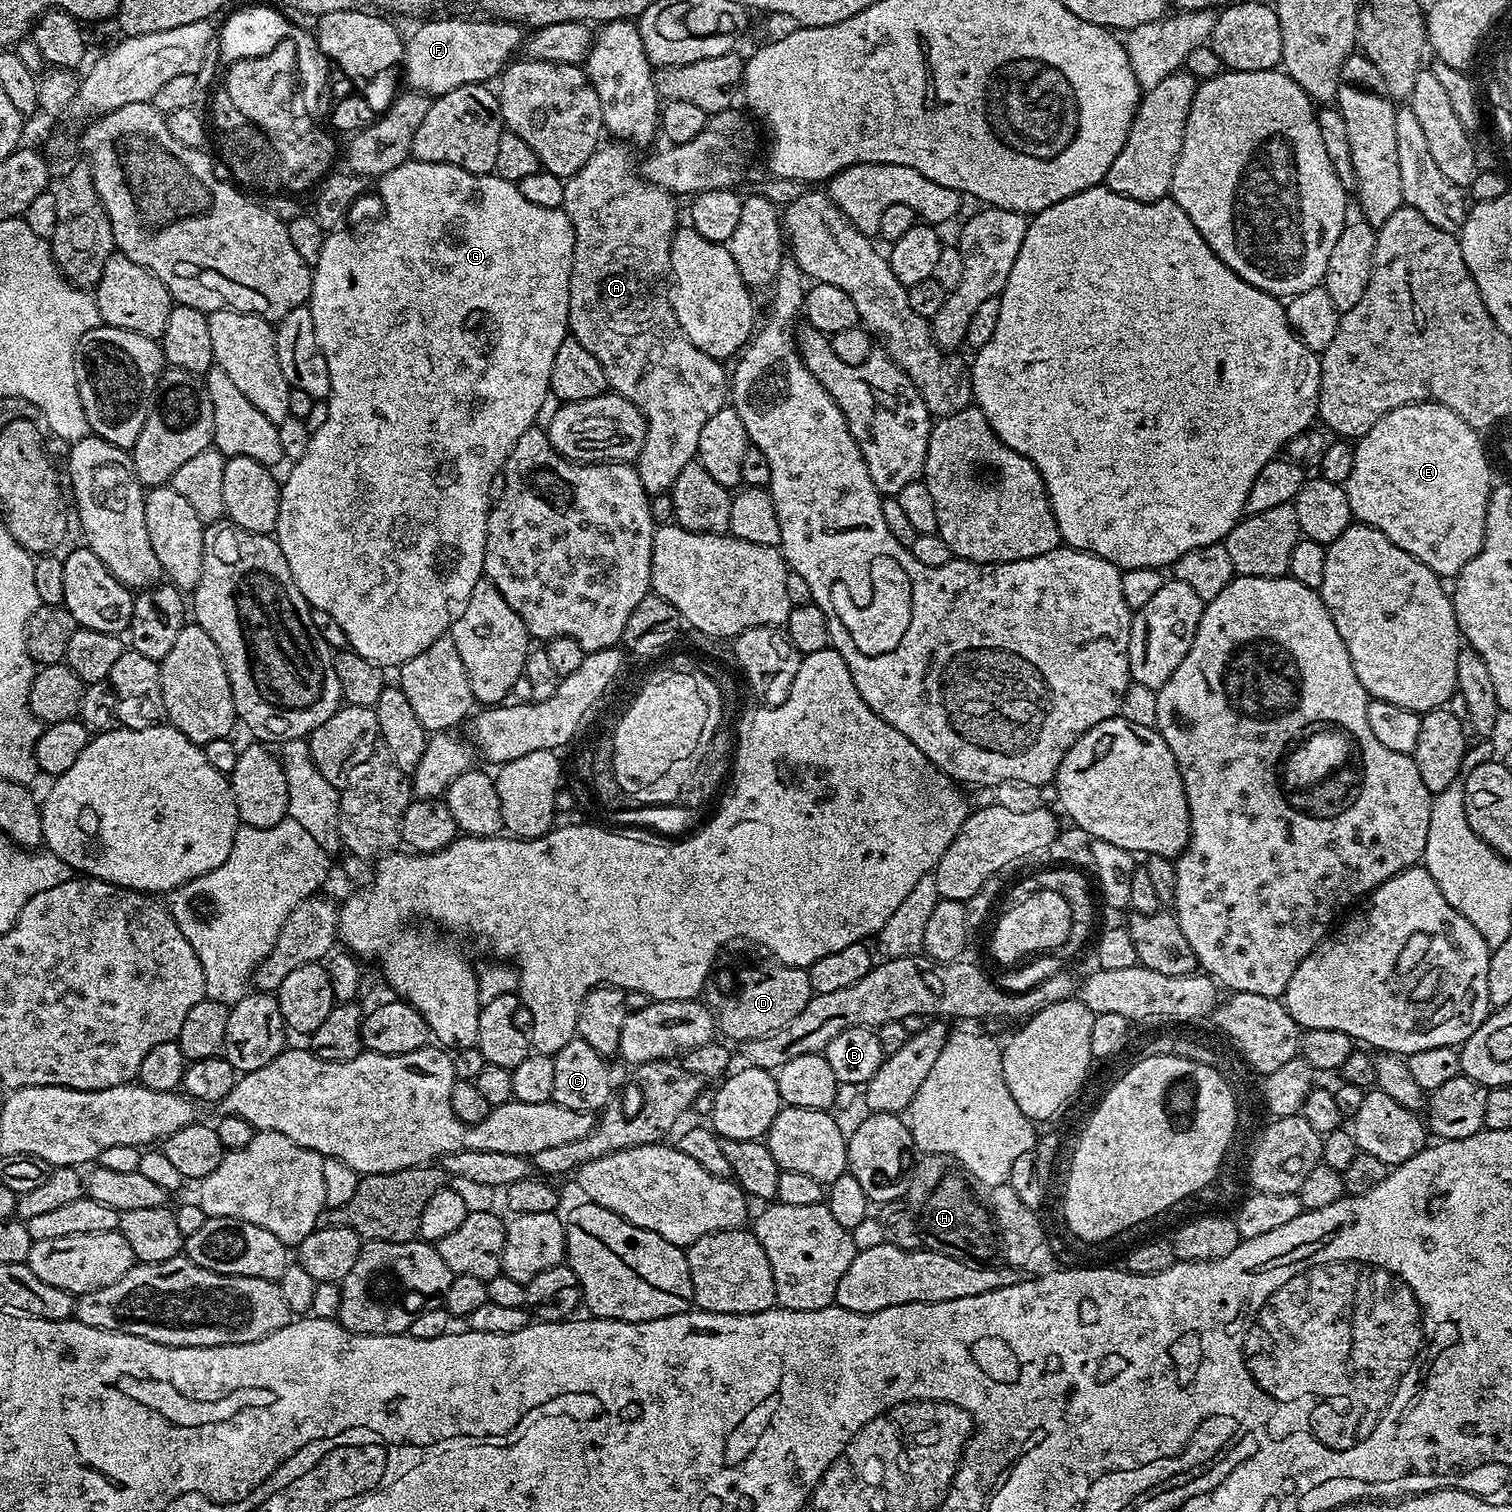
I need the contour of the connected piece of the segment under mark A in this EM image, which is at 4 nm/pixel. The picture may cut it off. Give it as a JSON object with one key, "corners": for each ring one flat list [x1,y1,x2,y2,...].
{"corners":[[616,142,601,143,596,152,582,166,582,170,578,170,578,174,569,176,564,180,562,210,568,215,576,235,576,252,572,257,572,277,570,278,568,330,571,339,576,340,582,346,586,346,586,350,590,350,590,354,594,354,594,358,598,360,608,379,608,388,615,395,624,396,630,402,634,402,634,406,638,406,638,410,644,416,645,422,648,423,648,429,644,435,644,445,640,448,640,455,635,457,634,467,642,480,642,486,649,494,662,494,671,489,674,478,678,478,682,466,693,463,697,459,696,447,698,446,698,438,700,436,696,433,696,428,706,426,709,418,714,414,718,414,720,408,725,407,726,401,729,399,730,376,726,370,724,373,725,365,721,361,716,360,710,354,702,354,702,350,698,350,698,346,694,346,684,337,684,332,680,328,680,324,677,322,676,315,672,309,672,301,667,284,670,276,668,245,671,243,672,234,678,226,678,221,676,221,676,204,674,202,676,200,671,191,664,191,658,185,648,184,639,175,634,174,634,162,632,166,631,158,619,147,623,148]]}

